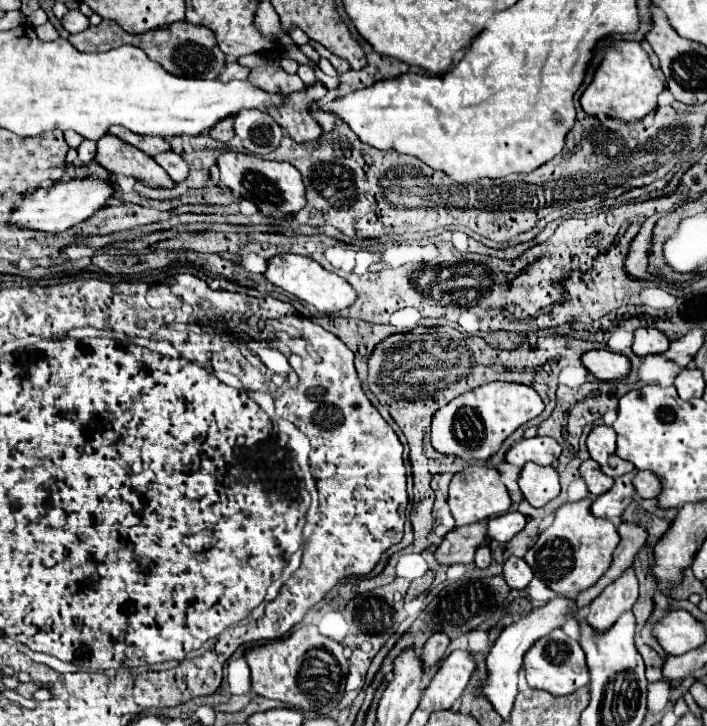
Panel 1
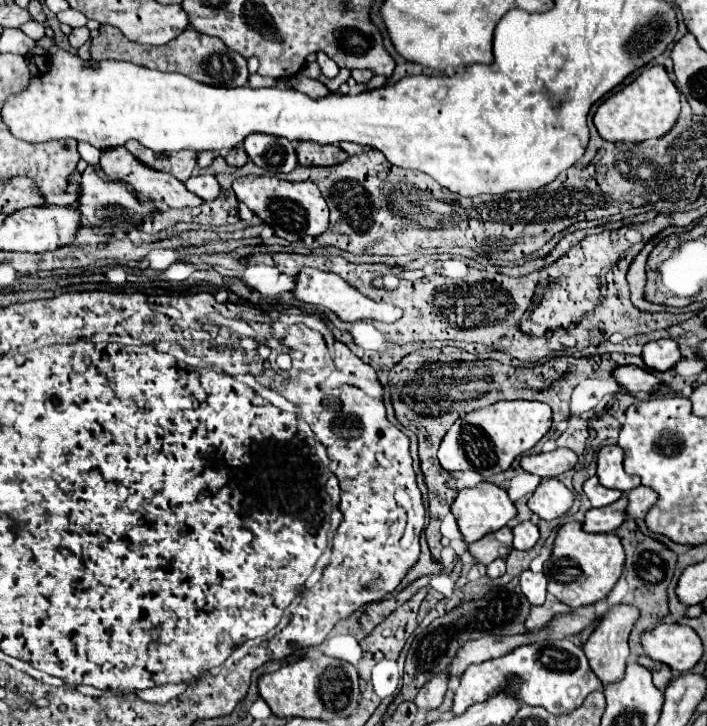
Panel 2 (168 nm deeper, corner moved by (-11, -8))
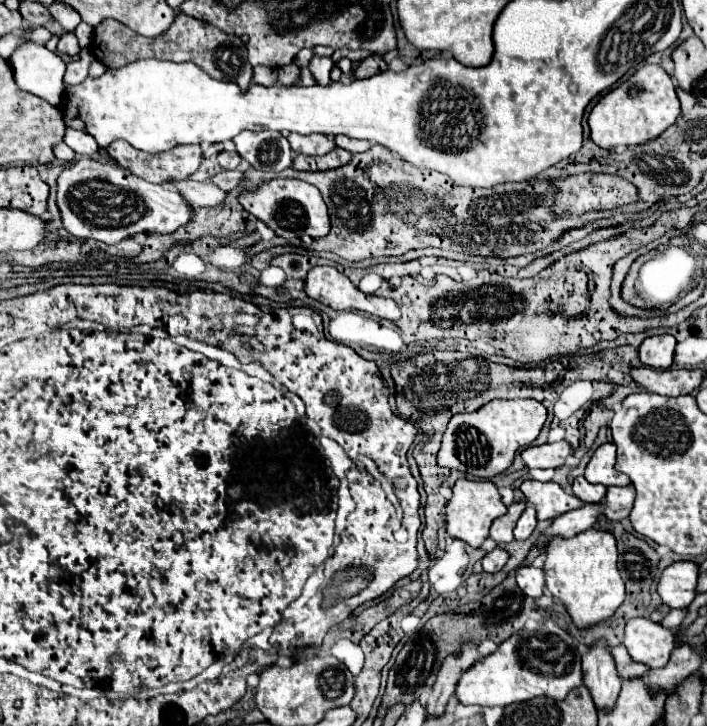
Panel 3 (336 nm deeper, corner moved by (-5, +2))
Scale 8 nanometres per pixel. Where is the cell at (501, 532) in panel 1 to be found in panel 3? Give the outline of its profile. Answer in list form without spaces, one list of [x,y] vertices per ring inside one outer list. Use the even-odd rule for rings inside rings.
[[[526,505],[524,513],[520,515],[520,519],[518,519],[516,527],[514,527],[514,539],[516,539],[516,541],[528,539],[528,537],[532,535],[534,527],[536,527],[536,513],[534,513],[534,507],[532,507],[532,505]]]

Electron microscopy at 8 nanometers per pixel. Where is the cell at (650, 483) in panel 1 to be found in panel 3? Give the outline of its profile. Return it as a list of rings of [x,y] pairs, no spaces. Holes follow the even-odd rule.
[[[624,485],[624,487],[608,487],[606,493],[606,517],[612,521],[622,521],[624,517],[630,515],[632,511],[632,503],[636,497],[636,489],[634,485]]]

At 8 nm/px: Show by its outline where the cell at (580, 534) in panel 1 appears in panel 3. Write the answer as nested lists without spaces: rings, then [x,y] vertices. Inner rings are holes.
[[[586,529],[576,537],[554,537],[546,547],[546,587],[566,605],[578,627],[588,627],[612,617],[624,601],[624,581],[616,563],[616,539],[612,533],[600,529]]]

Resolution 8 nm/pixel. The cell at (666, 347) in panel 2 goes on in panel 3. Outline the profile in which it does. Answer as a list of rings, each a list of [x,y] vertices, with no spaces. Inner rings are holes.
[[[672,335],[646,337],[640,345],[640,361],[646,367],[668,369],[674,357],[674,345],[676,345],[676,339]]]

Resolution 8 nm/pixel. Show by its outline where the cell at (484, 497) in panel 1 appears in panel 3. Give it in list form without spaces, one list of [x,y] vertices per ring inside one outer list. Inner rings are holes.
[[[458,479],[456,485],[452,487],[454,495],[446,505],[446,531],[456,537],[466,541],[472,547],[480,547],[482,541],[488,537],[488,529],[492,521],[508,511],[508,507],[502,503],[498,487],[492,481],[470,481],[470,479]]]

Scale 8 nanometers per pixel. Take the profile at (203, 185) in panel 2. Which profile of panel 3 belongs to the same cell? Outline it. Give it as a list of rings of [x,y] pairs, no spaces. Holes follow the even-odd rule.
[[[220,171],[214,177],[210,177],[208,181],[214,183],[214,185],[218,185],[222,191],[230,191],[230,189],[234,189],[238,185],[240,179],[242,179],[240,171]]]

